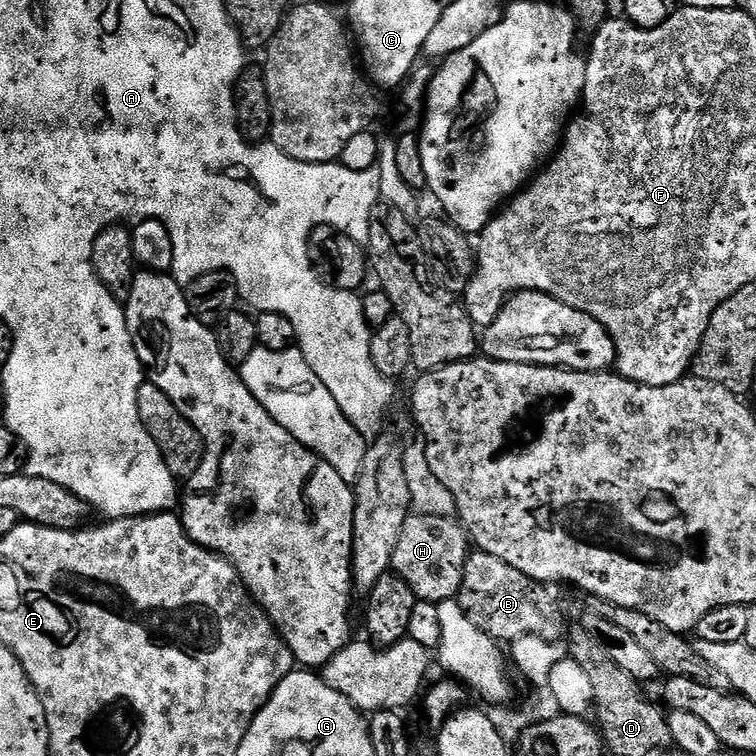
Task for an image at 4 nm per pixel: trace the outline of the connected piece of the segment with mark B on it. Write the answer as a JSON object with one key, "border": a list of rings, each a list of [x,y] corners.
{"border":[[[479,550],[469,551],[458,597],[466,618],[497,642],[511,642],[523,636],[559,641],[565,635],[564,612],[549,585],[514,570],[502,558]]]}

